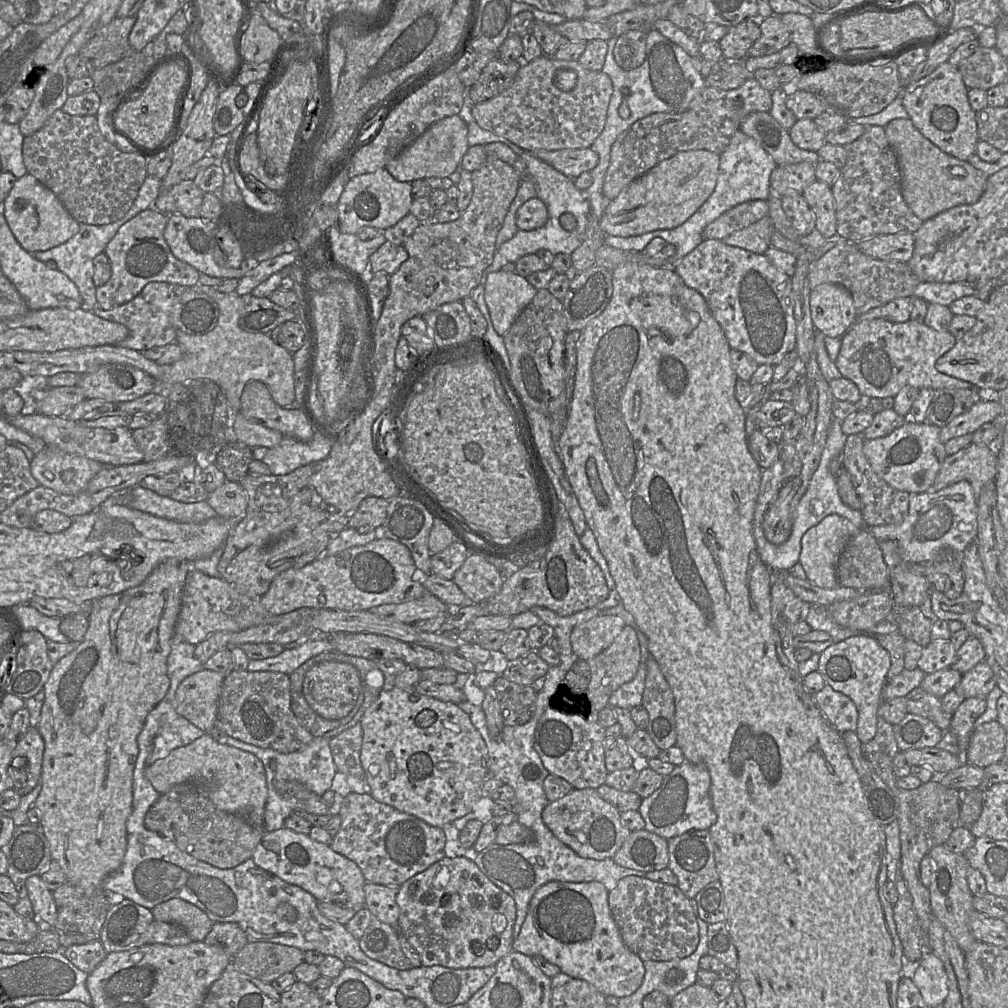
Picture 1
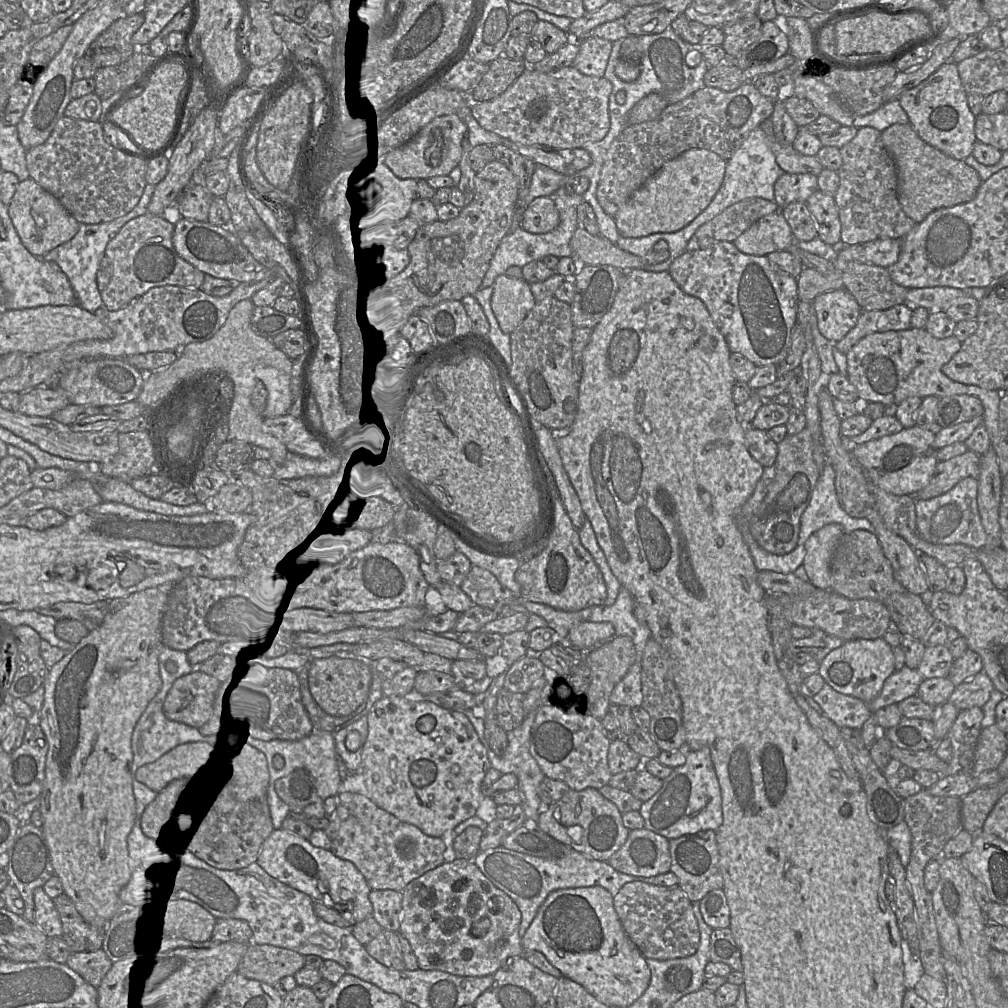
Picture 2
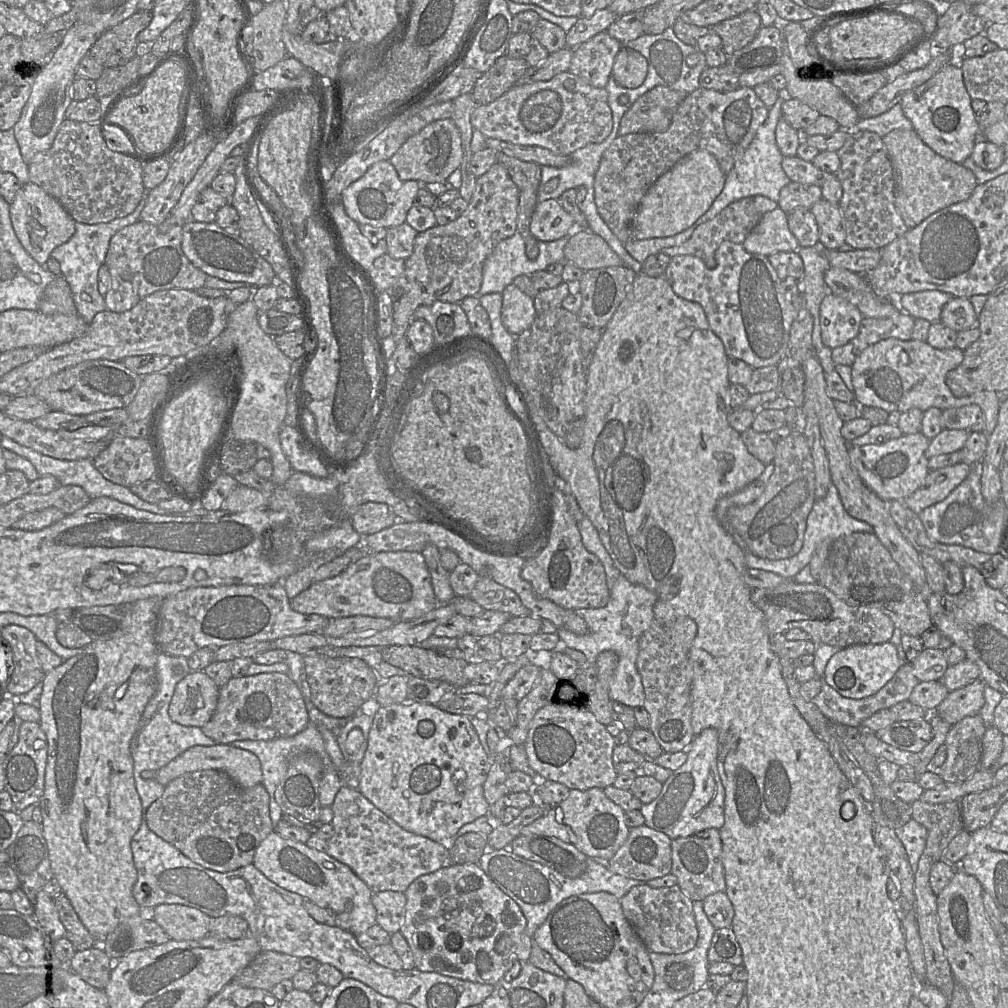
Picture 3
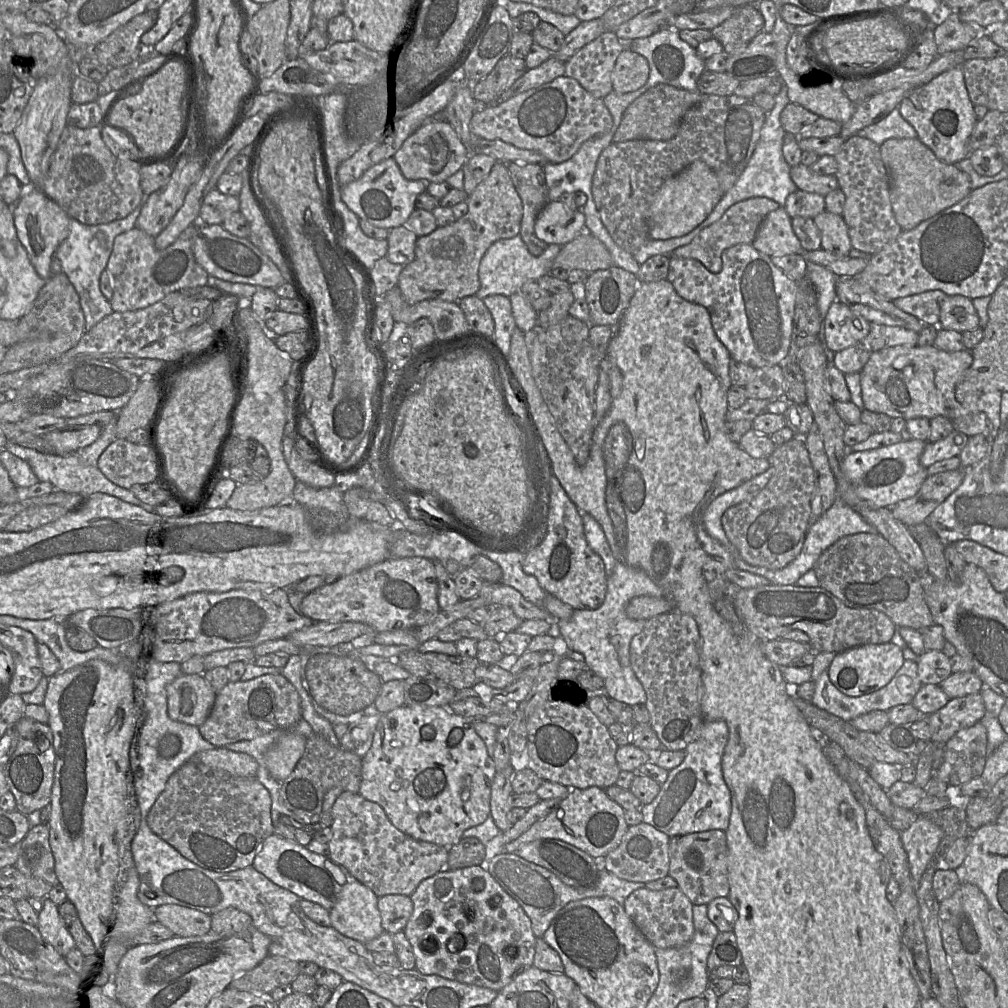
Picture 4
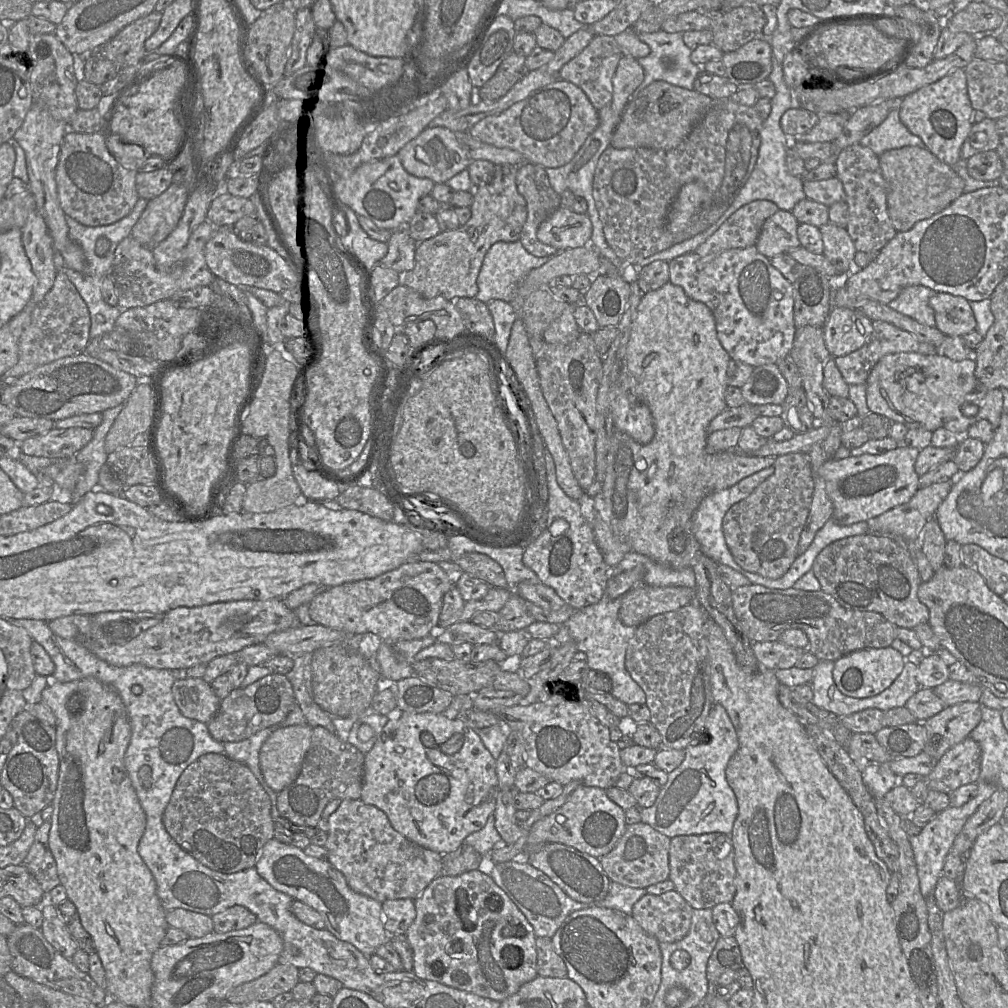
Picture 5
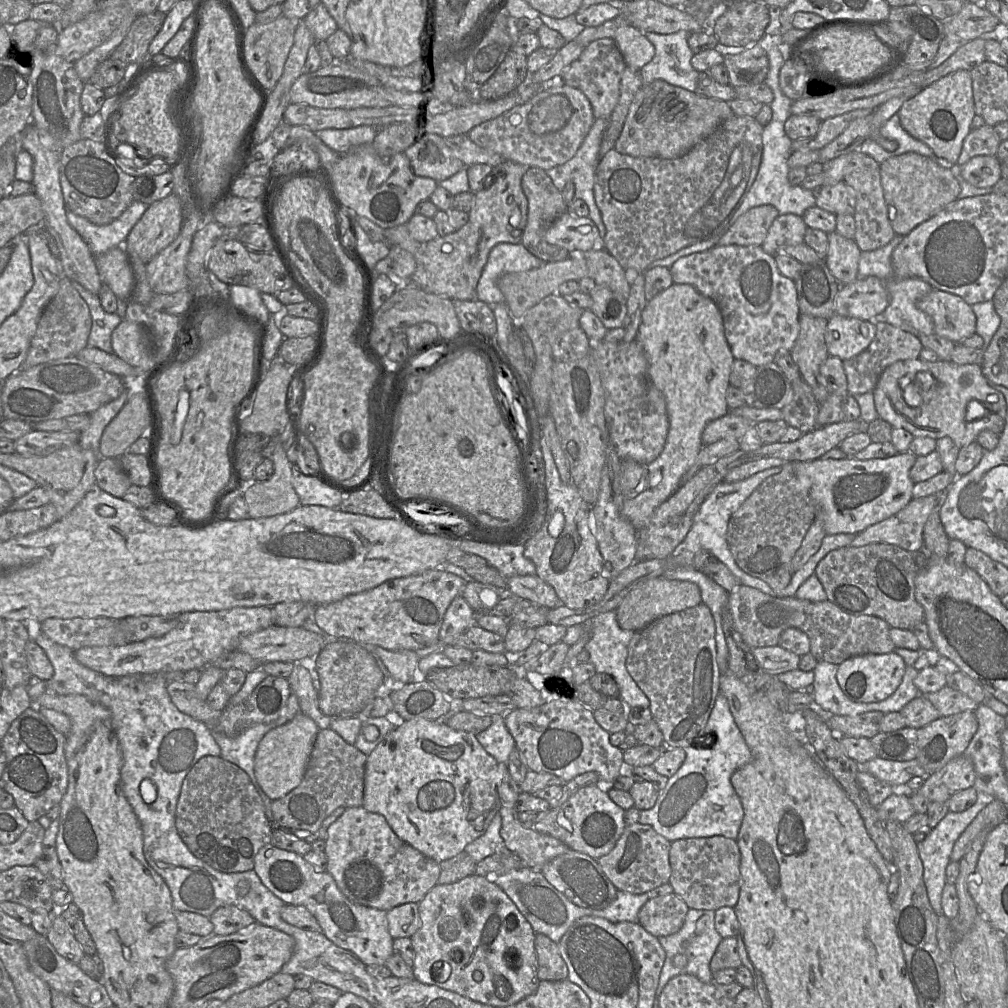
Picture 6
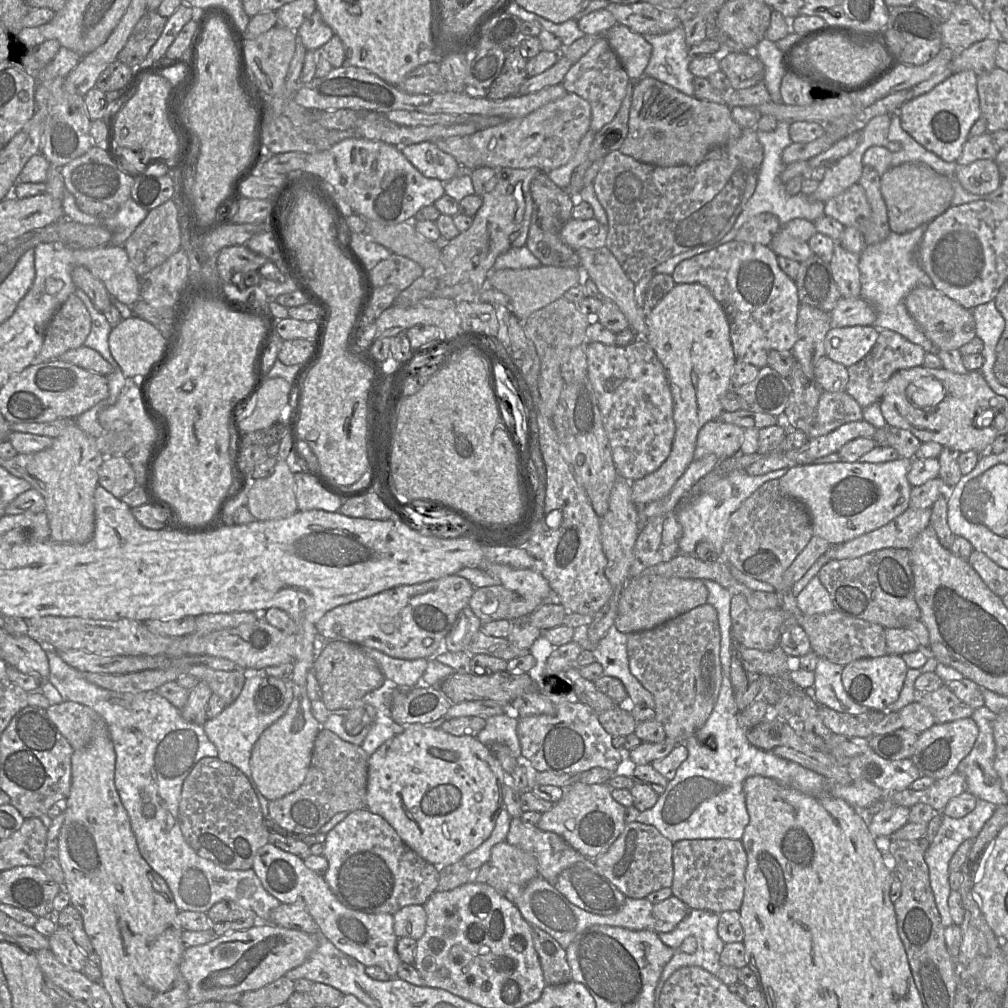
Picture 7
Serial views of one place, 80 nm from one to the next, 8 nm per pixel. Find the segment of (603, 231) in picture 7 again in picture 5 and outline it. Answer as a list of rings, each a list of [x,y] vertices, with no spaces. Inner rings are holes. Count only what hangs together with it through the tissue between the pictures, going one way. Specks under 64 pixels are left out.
[[[560,206],[544,220],[537,230],[537,238],[546,245],[563,251],[590,244],[592,223],[587,214],[578,214]]]

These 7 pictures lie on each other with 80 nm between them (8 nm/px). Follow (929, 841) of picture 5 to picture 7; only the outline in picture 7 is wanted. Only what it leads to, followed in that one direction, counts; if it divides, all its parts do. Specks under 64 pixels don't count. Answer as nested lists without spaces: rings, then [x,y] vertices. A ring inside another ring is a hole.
[[[978,799],[975,809],[965,817],[955,819],[943,816],[939,829],[937,830],[928,849],[924,852],[924,859],[929,869],[930,886],[934,894],[935,903],[940,913],[942,923],[945,927],[954,924],[951,917],[948,897],[951,892],[949,885],[949,862],[959,846],[968,839],[975,839],[985,823],[993,816],[996,805],[982,799]]]

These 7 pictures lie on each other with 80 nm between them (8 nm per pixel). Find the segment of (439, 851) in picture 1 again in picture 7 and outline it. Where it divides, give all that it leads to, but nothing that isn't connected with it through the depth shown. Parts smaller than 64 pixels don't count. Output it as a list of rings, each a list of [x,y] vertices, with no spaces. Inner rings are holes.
[[[366,808],[349,812],[326,834],[323,856],[328,861],[328,869],[323,877],[331,891],[344,906],[361,913],[394,915],[408,905],[424,906],[436,892],[439,883],[439,868],[408,847],[383,817]]]

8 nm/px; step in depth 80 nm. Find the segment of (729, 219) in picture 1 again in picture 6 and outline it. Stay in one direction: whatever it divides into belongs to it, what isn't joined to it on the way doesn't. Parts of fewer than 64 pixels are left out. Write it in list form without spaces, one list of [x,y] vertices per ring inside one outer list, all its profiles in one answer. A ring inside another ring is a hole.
[[[772,205],[749,209],[739,216],[719,239],[718,246],[761,246],[779,212]]]

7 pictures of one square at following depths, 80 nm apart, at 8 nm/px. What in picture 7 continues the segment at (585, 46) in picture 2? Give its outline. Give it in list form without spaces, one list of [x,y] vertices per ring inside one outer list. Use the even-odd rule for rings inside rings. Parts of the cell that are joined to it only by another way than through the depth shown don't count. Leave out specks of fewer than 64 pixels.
[[[600,38],[589,51],[571,66],[561,85],[568,93],[575,93],[591,105],[590,129],[595,133],[610,123],[619,111],[631,82],[620,59],[606,38]]]

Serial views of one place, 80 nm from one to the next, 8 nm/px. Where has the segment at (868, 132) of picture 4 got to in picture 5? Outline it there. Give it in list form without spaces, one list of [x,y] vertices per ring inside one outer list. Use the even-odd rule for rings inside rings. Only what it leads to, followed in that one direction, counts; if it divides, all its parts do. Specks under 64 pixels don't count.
[[[893,108],[859,143],[870,148],[878,156],[887,150],[904,146],[925,147],[921,138],[912,134],[900,121],[898,108]]]

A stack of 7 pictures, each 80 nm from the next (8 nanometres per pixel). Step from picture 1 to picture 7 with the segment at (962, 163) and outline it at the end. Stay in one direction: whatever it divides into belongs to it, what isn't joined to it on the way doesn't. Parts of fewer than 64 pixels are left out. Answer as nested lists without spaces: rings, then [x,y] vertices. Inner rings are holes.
[[[907,162],[887,170],[880,177],[880,191],[886,204],[890,230],[903,234],[943,213],[954,195],[952,179],[939,174],[931,167]]]

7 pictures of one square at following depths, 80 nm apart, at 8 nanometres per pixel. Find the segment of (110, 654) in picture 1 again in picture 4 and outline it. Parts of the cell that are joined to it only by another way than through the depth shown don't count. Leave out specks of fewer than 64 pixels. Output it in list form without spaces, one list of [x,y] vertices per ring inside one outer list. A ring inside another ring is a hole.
[[[92,659],[50,677],[42,705],[46,708],[49,716],[47,724],[52,731],[55,751],[54,779],[50,797],[51,811],[48,819],[49,844],[54,857],[55,873],[59,883],[65,890],[67,899],[74,904],[78,917],[93,942],[95,955],[116,987],[117,969],[123,964],[123,958],[127,951],[135,947],[133,946],[133,939],[155,921],[153,910],[144,905],[138,898],[140,878],[131,851],[132,840],[137,834],[141,823],[141,810],[134,789],[133,773],[129,760],[129,748],[139,719],[139,709],[134,699],[133,677],[128,667],[115,666],[103,660]]]

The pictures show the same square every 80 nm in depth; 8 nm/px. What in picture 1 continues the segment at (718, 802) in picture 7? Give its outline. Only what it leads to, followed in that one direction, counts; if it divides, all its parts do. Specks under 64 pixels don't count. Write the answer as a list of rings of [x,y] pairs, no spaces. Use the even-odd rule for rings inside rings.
[[[685,760],[675,766],[670,774],[664,776],[661,786],[642,799],[638,811],[645,821],[644,829],[666,840],[688,831],[709,830],[717,820],[710,797],[710,786],[711,776],[704,765]]]

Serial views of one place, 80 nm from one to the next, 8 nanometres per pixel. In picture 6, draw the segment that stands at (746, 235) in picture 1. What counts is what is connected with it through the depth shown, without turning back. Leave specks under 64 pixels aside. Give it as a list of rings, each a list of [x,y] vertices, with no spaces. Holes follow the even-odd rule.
[[[795,214],[778,215],[770,226],[761,247],[769,255],[781,253],[782,247],[804,243],[807,229],[801,216]]]

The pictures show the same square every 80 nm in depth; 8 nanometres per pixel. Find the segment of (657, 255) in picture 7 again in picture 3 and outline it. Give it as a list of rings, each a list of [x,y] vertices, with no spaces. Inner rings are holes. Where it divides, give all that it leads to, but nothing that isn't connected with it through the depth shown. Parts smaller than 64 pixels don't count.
[[[700,87],[680,103],[666,131],[617,136],[603,153],[594,179],[600,217],[622,243],[633,239],[632,220],[642,198],[661,175],[687,154],[705,150],[717,159],[727,176],[767,119],[769,109],[750,87],[731,92]]]

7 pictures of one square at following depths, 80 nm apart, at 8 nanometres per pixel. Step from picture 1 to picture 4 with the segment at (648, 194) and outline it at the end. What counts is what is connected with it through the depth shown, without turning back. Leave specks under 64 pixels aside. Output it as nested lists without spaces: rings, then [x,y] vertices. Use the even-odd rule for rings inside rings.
[[[696,160],[677,175],[667,179],[657,191],[648,209],[649,236],[653,240],[681,237],[699,226],[723,196],[715,173]]]

